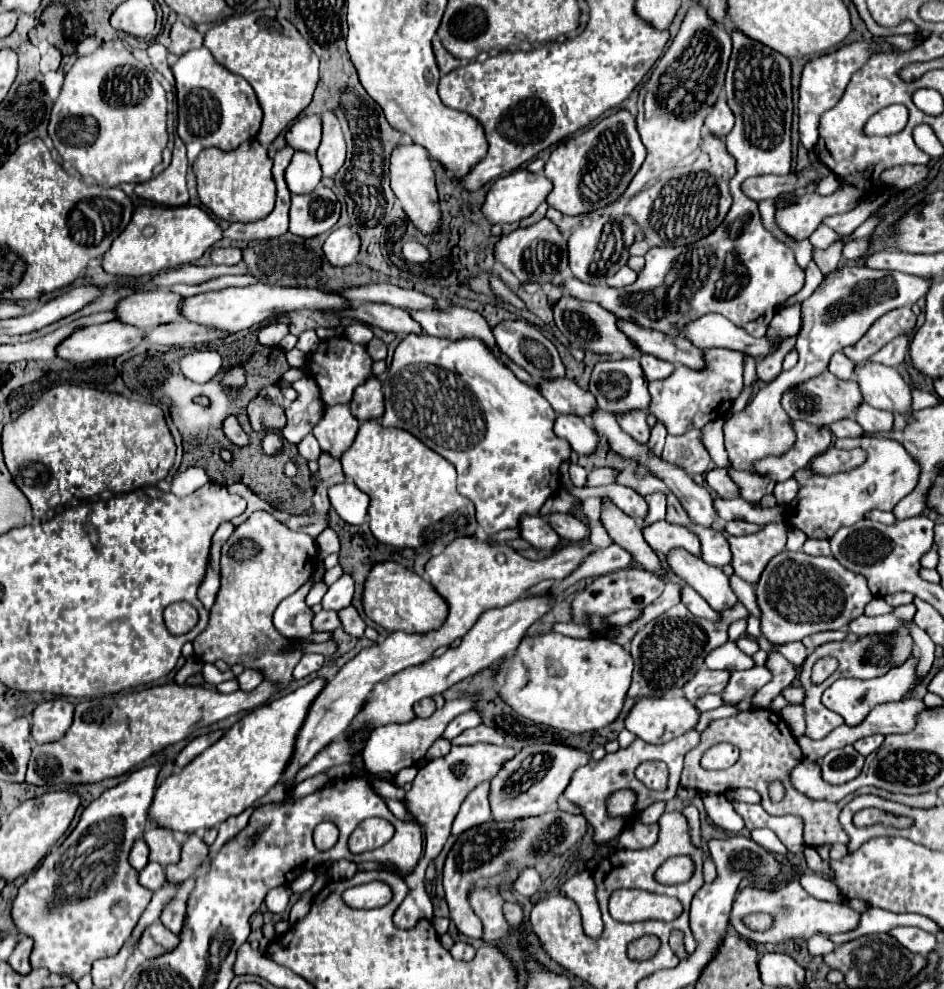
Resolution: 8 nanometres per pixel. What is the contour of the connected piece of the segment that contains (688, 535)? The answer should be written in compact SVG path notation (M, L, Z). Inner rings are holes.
M656 522L642 528L644 540L656 554L668 554L672 548L684 548L694 556L700 556L700 542L698 536L692 534L686 526L676 526L668 522Z

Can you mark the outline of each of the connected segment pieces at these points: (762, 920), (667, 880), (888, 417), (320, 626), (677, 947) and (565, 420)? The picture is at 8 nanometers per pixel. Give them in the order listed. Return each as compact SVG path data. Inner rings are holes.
M754 912L754 914L744 916L744 924L748 924L748 928L760 932L760 930L772 928L774 920L772 920L772 916L768 916L768 914L764 914L764 912Z
M670 858L664 864L664 872L660 874L662 884L680 884L686 882L694 872L694 864L690 858Z
M860 404L860 408L856 408L854 412L856 422L864 428L864 432L882 432L882 430L890 430L892 428L892 414L884 412L884 410L876 410L870 404Z
M318 612L312 620L312 628L314 632L334 632L336 628L340 628L340 620L338 620L338 614L336 612Z
M672 932L672 934L670 934L670 946L672 946L672 950L676 952L676 956L678 956L680 960L684 960L684 958L690 956L690 954L684 950L684 934L682 934L682 932Z
M558 414L554 420L554 432L568 440L578 454L590 454L598 444L598 434L576 414Z

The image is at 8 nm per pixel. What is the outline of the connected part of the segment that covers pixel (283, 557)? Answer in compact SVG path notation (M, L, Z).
M258 510L246 522L242 522L222 546L220 558L220 590L214 606L210 608L208 628L192 642L194 654L204 662L224 660L226 664L242 664L246 668L258 668L266 674L266 680L290 684L292 670L300 656L306 652L320 652L332 656L336 644L332 640L324 644L312 644L306 650L282 654L282 648L290 644L284 636L272 628L272 614L276 606L290 594L294 594L316 570L318 550L310 536L288 530L272 514Z

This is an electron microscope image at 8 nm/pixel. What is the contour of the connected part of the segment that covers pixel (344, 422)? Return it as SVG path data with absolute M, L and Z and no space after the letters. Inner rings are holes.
M332 406L326 408L324 418L312 430L316 440L320 442L322 452L328 452L332 458L340 460L340 456L350 448L358 434L360 422L350 414L348 406Z

